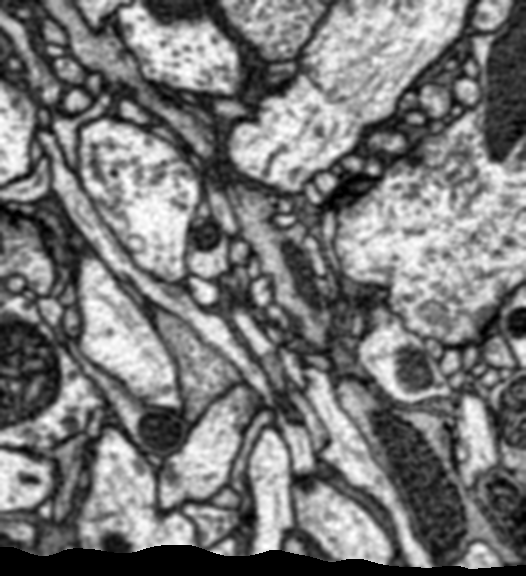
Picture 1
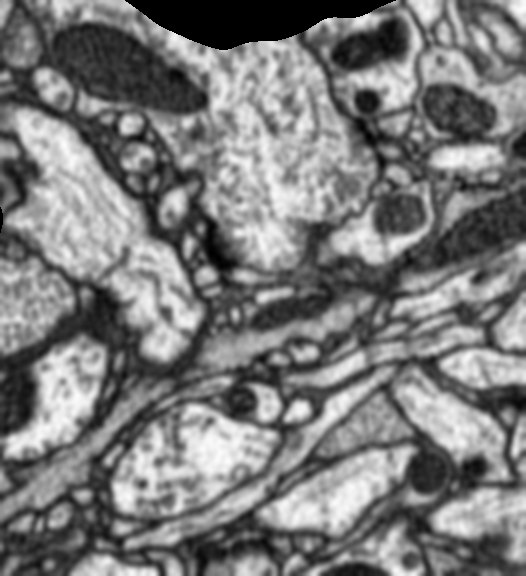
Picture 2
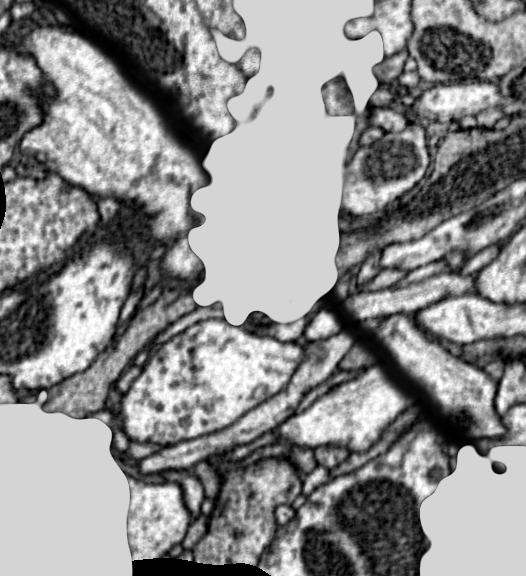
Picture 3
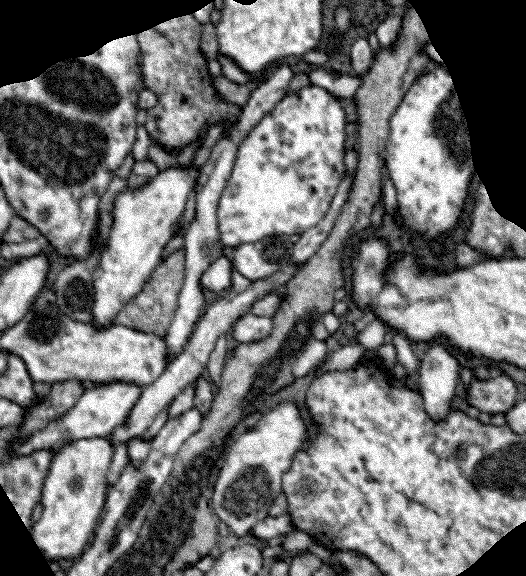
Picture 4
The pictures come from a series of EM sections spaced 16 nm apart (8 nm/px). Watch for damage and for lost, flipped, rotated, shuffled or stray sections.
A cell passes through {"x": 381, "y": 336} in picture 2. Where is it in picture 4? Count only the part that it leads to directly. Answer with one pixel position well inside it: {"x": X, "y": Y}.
{"x": 182, "y": 402}

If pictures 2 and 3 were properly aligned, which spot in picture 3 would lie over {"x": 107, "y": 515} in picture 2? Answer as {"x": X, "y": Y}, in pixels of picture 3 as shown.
{"x": 123, "y": 438}

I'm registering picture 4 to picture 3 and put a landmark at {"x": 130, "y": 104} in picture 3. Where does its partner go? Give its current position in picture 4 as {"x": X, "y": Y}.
{"x": 504, "y": 344}

